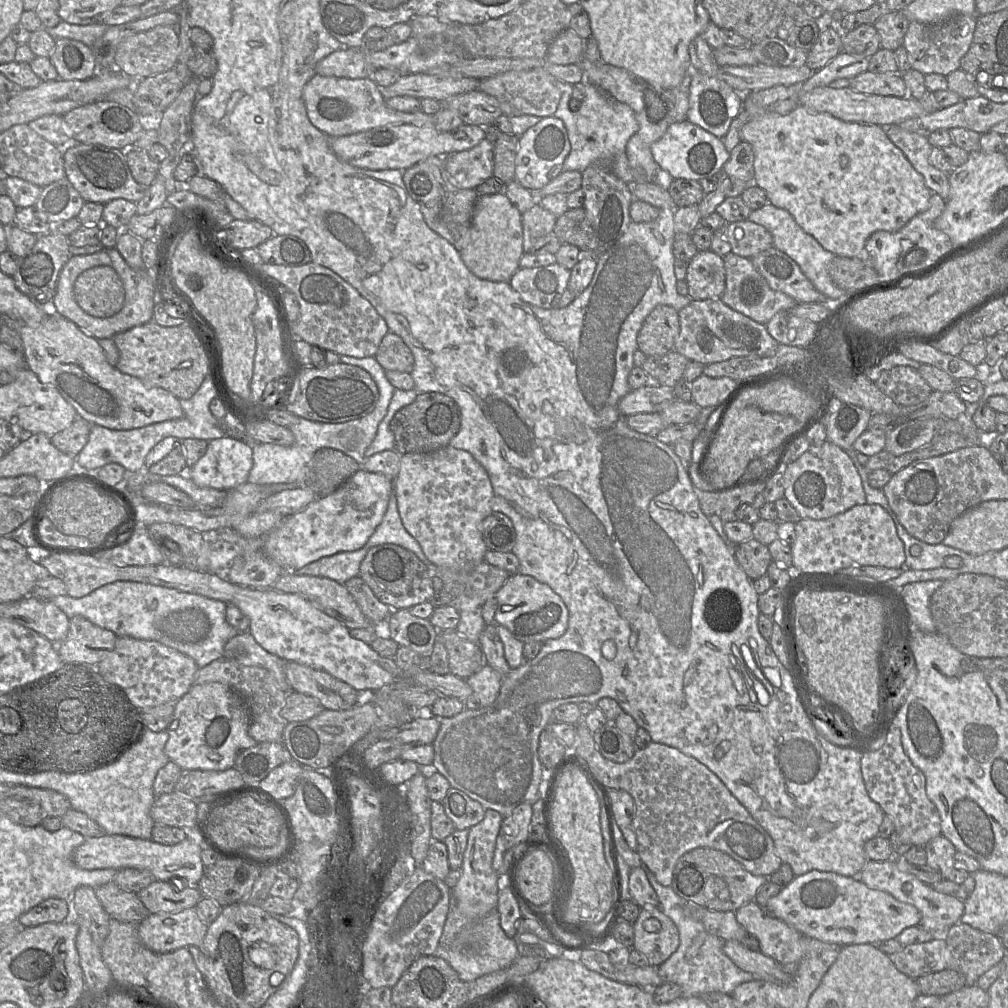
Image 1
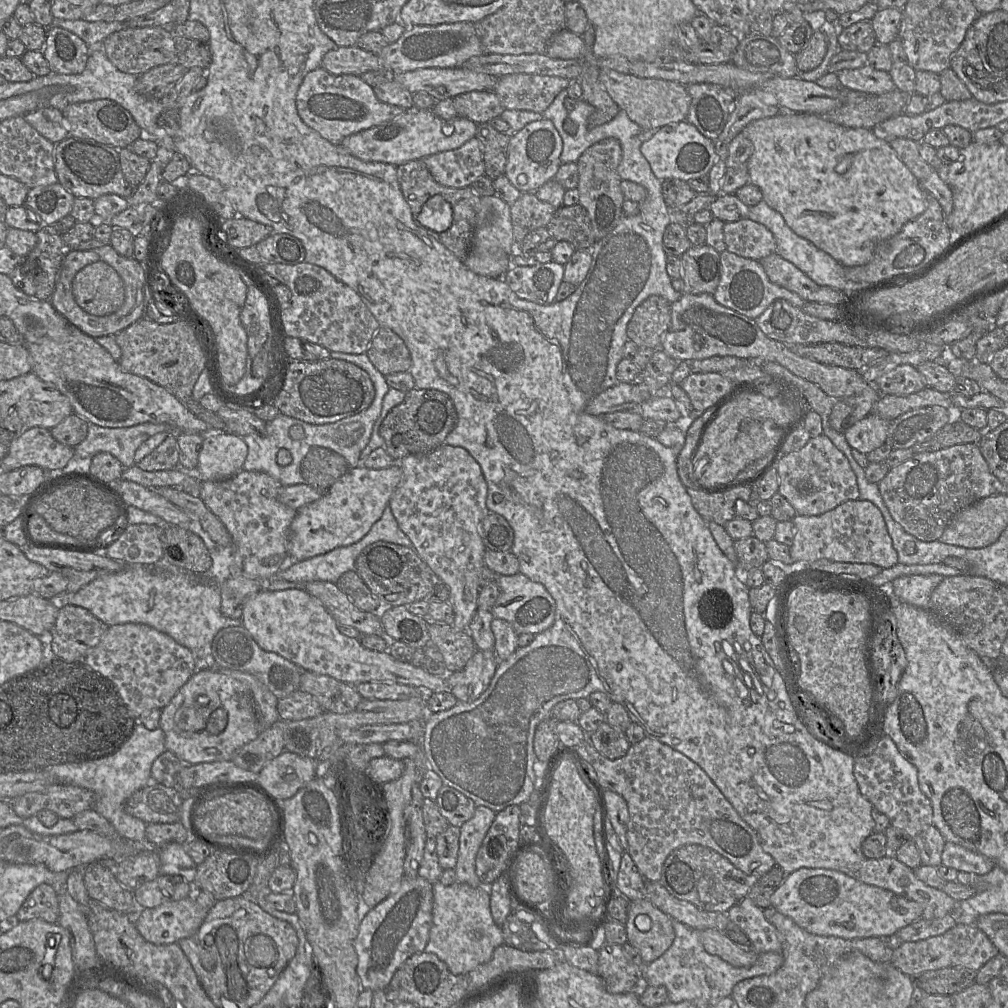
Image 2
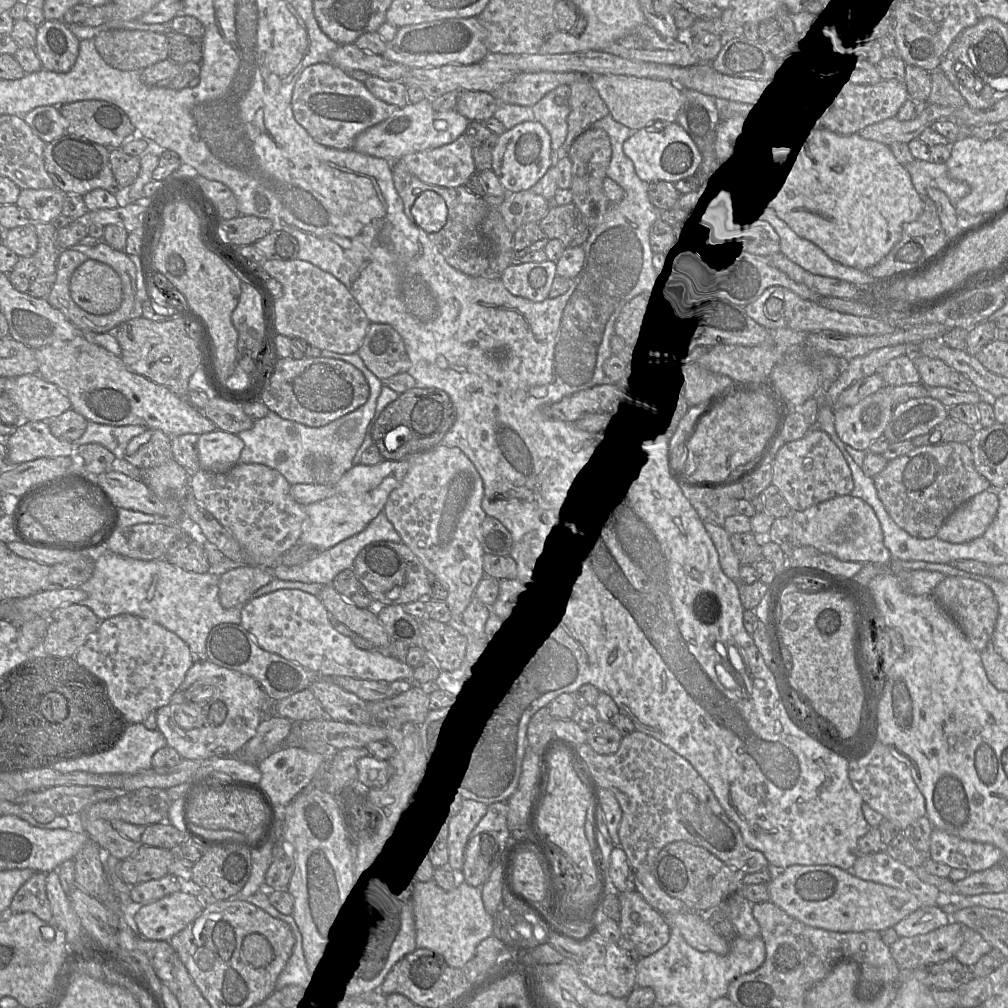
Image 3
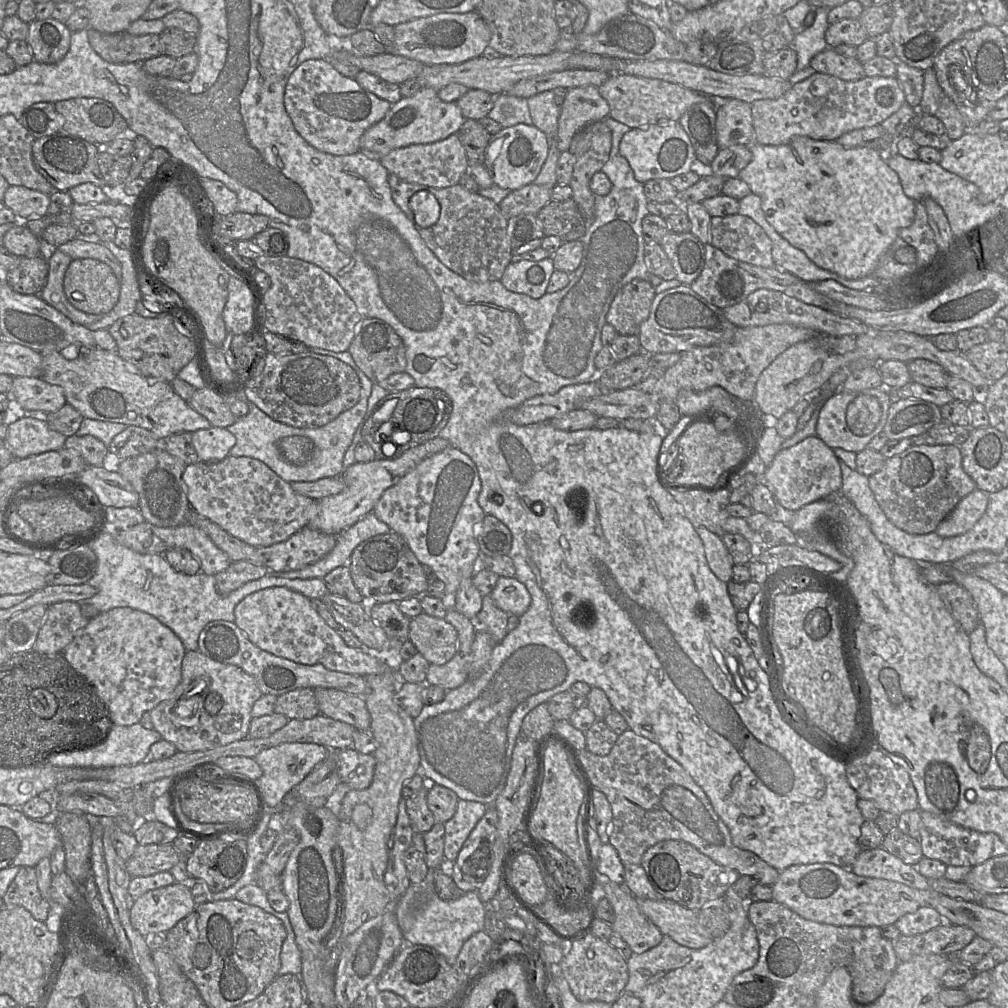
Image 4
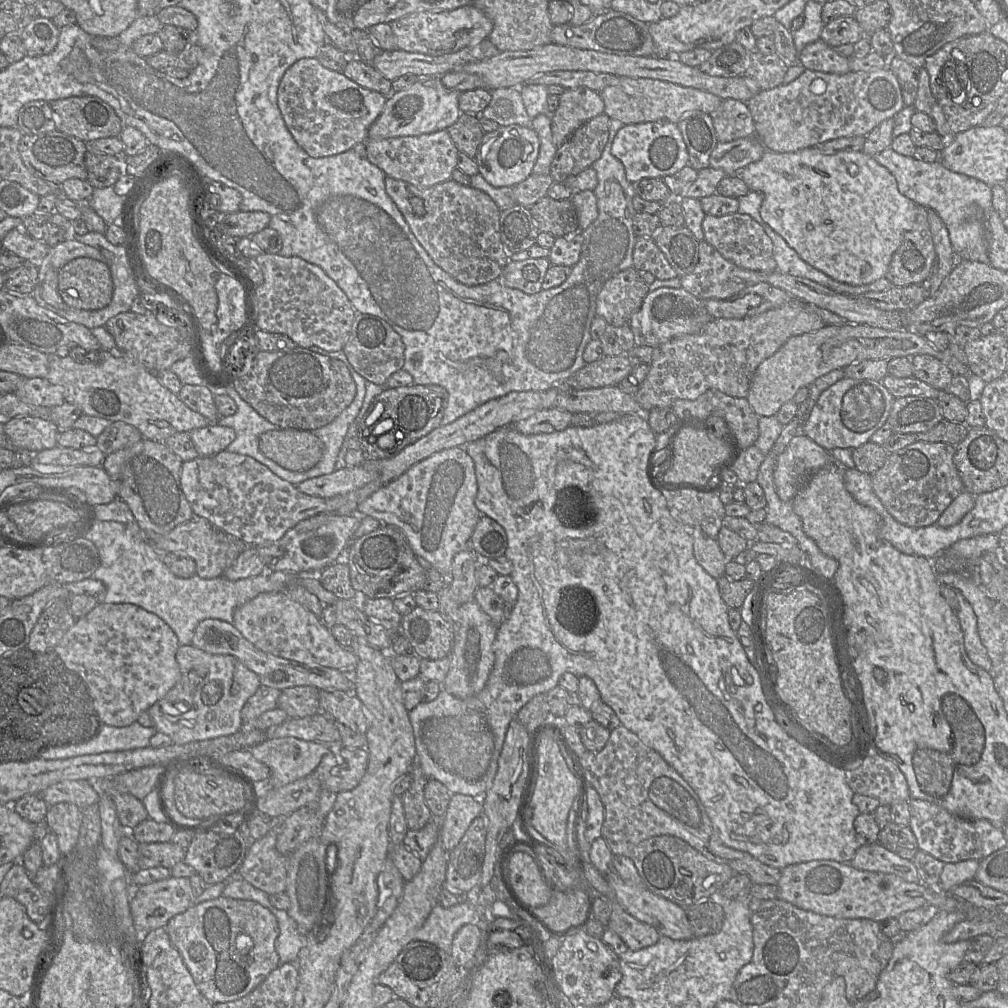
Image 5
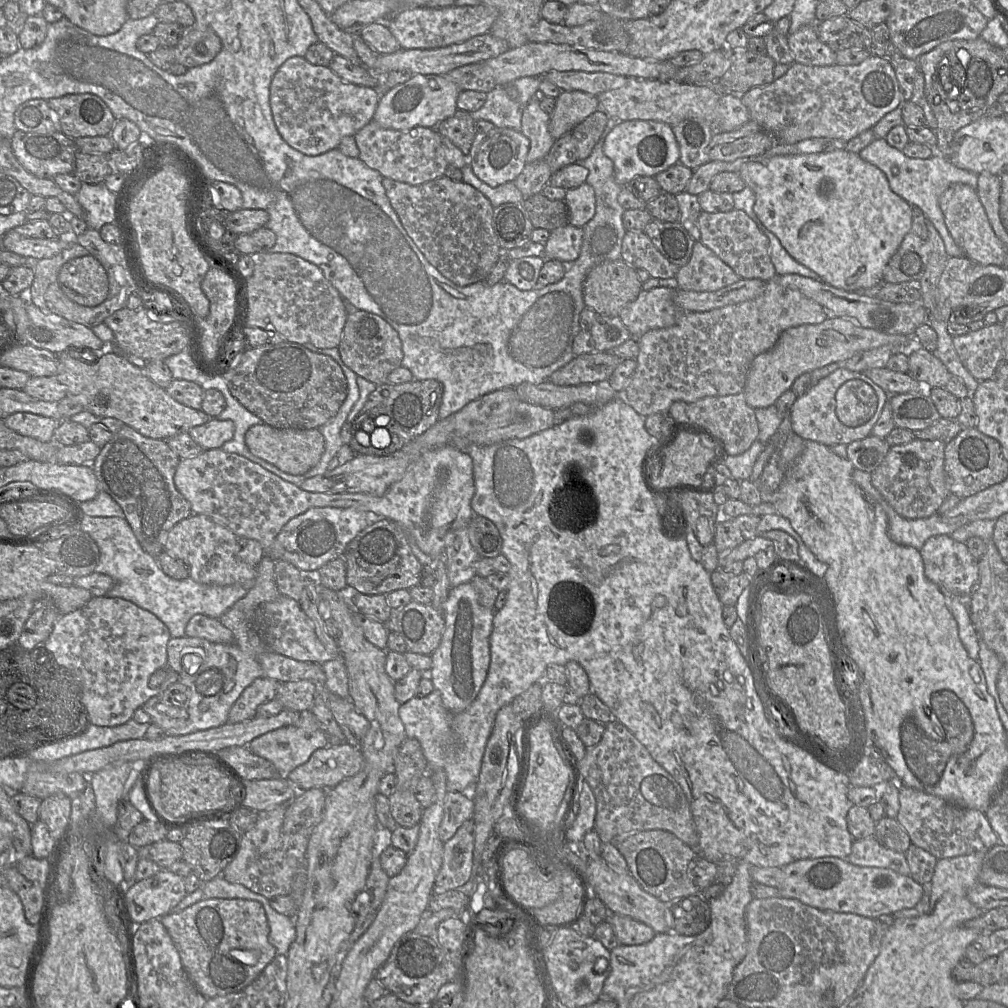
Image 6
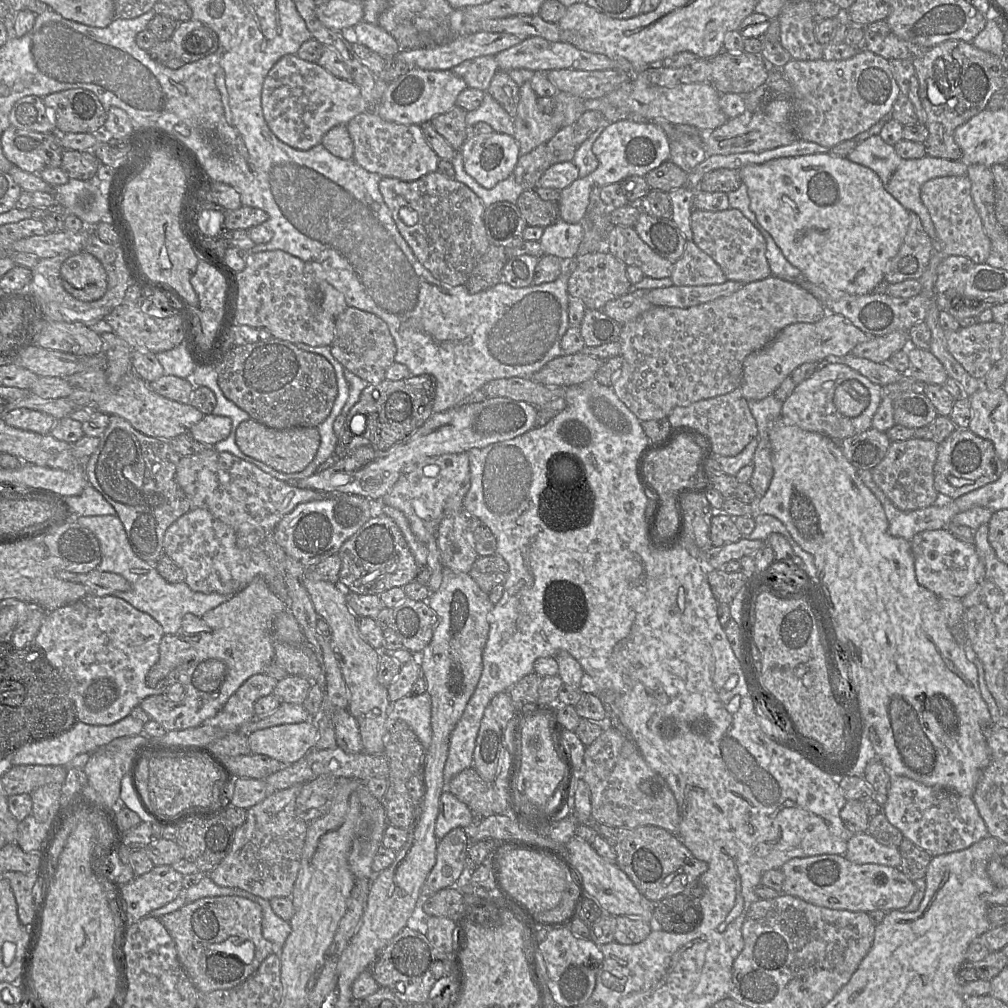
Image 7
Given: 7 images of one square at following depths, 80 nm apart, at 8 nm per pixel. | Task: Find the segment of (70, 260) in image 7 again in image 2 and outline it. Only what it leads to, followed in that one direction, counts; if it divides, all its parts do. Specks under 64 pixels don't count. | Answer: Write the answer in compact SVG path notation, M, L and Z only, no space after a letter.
M99 260L83 267L72 281L73 297L80 308L94 316L116 312L124 302L124 284L118 273Z

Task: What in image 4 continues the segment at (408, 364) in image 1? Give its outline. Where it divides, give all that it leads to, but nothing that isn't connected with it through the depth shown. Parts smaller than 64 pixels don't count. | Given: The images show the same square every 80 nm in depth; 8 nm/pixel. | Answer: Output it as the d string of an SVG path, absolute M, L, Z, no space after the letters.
M362 318L347 350L359 369L373 382L380 383L394 373L404 372L407 361L405 345L393 328L378 318Z

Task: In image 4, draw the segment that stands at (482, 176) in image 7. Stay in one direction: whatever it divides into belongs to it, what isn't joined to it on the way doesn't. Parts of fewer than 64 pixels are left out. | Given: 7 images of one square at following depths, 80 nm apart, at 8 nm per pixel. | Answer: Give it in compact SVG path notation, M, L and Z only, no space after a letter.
M517 124L502 128L491 136L485 149L484 166L494 185L513 191L534 182L546 161L548 150L548 139L544 132L534 125Z

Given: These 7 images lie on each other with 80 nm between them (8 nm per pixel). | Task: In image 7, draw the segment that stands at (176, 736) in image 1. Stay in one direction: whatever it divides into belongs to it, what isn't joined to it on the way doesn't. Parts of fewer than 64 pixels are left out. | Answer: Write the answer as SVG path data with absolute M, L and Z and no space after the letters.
M255 578L247 586L233 594L227 601L206 612L201 618L210 627L210 632L187 634L180 630L176 634L164 634L159 645L159 660L166 665L172 679L169 685L181 682L183 693L178 695L173 690L175 701L164 700L162 694L146 697L139 706L168 731L184 730L202 725L206 720L214 717L226 704L228 699L251 676L265 673L265 669L274 660L272 623L274 618L287 609L282 601L268 586L263 578Z

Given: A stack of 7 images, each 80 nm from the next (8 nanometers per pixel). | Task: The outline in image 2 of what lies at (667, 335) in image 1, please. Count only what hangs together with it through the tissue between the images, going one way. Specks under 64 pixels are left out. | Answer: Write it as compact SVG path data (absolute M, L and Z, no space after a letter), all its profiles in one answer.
M659 295L646 298L628 323L628 339L639 348L659 349L671 323L671 304Z

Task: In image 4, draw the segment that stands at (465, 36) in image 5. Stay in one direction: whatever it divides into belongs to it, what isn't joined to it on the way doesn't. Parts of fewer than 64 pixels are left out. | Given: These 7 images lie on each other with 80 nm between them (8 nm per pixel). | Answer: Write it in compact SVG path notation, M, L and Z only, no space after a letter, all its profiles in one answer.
M474 10L466 13L439 13L394 26L395 37L386 52L422 62L425 65L459 64L485 54L491 32Z

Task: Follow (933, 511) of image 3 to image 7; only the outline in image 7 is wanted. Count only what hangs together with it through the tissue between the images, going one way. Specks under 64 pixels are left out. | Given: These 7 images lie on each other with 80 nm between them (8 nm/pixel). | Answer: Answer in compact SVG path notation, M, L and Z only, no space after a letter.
M928 439L894 441L881 462L870 470L874 482L898 509L912 511L935 505L939 495L934 486L937 449L938 443Z

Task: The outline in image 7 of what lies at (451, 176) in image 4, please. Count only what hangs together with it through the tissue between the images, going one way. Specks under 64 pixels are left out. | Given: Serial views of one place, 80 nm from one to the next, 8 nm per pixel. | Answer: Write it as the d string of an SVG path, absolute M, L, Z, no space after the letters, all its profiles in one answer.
M365 111L351 119L346 127L354 144L353 159L369 172L382 177L415 181L437 171L440 158L425 140L420 125L389 122L375 111Z

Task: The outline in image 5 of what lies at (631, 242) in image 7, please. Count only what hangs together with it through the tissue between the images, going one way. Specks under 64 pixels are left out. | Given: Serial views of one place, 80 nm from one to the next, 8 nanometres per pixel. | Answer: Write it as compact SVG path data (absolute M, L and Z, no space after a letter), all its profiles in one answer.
M637 237L633 250L633 268L652 273L657 280L678 277L664 253L651 237Z

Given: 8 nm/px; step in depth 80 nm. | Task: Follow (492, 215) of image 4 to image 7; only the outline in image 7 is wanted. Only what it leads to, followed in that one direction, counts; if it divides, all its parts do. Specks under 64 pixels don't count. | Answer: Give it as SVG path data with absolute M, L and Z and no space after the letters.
M438 171L415 181L383 177L379 190L400 234L418 261L445 284L465 284L490 246L483 223L486 207L481 199L462 182Z

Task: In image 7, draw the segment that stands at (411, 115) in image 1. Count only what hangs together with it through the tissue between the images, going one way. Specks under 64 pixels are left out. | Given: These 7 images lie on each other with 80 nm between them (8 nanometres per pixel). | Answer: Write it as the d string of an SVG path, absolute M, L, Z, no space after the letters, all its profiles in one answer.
M296 54L284 55L268 72L263 82L261 105L265 121L275 136L299 150L309 150L321 144L330 129L340 124L347 125L355 116L367 111L367 104L354 83L340 79L317 63L303 60Z

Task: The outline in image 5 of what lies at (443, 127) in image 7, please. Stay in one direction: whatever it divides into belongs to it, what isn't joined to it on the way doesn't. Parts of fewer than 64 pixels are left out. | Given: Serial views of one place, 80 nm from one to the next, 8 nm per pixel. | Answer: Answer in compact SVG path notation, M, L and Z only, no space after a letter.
M462 113L458 120L447 128L447 132L459 152L471 159L474 159L484 135L479 121L474 115Z

